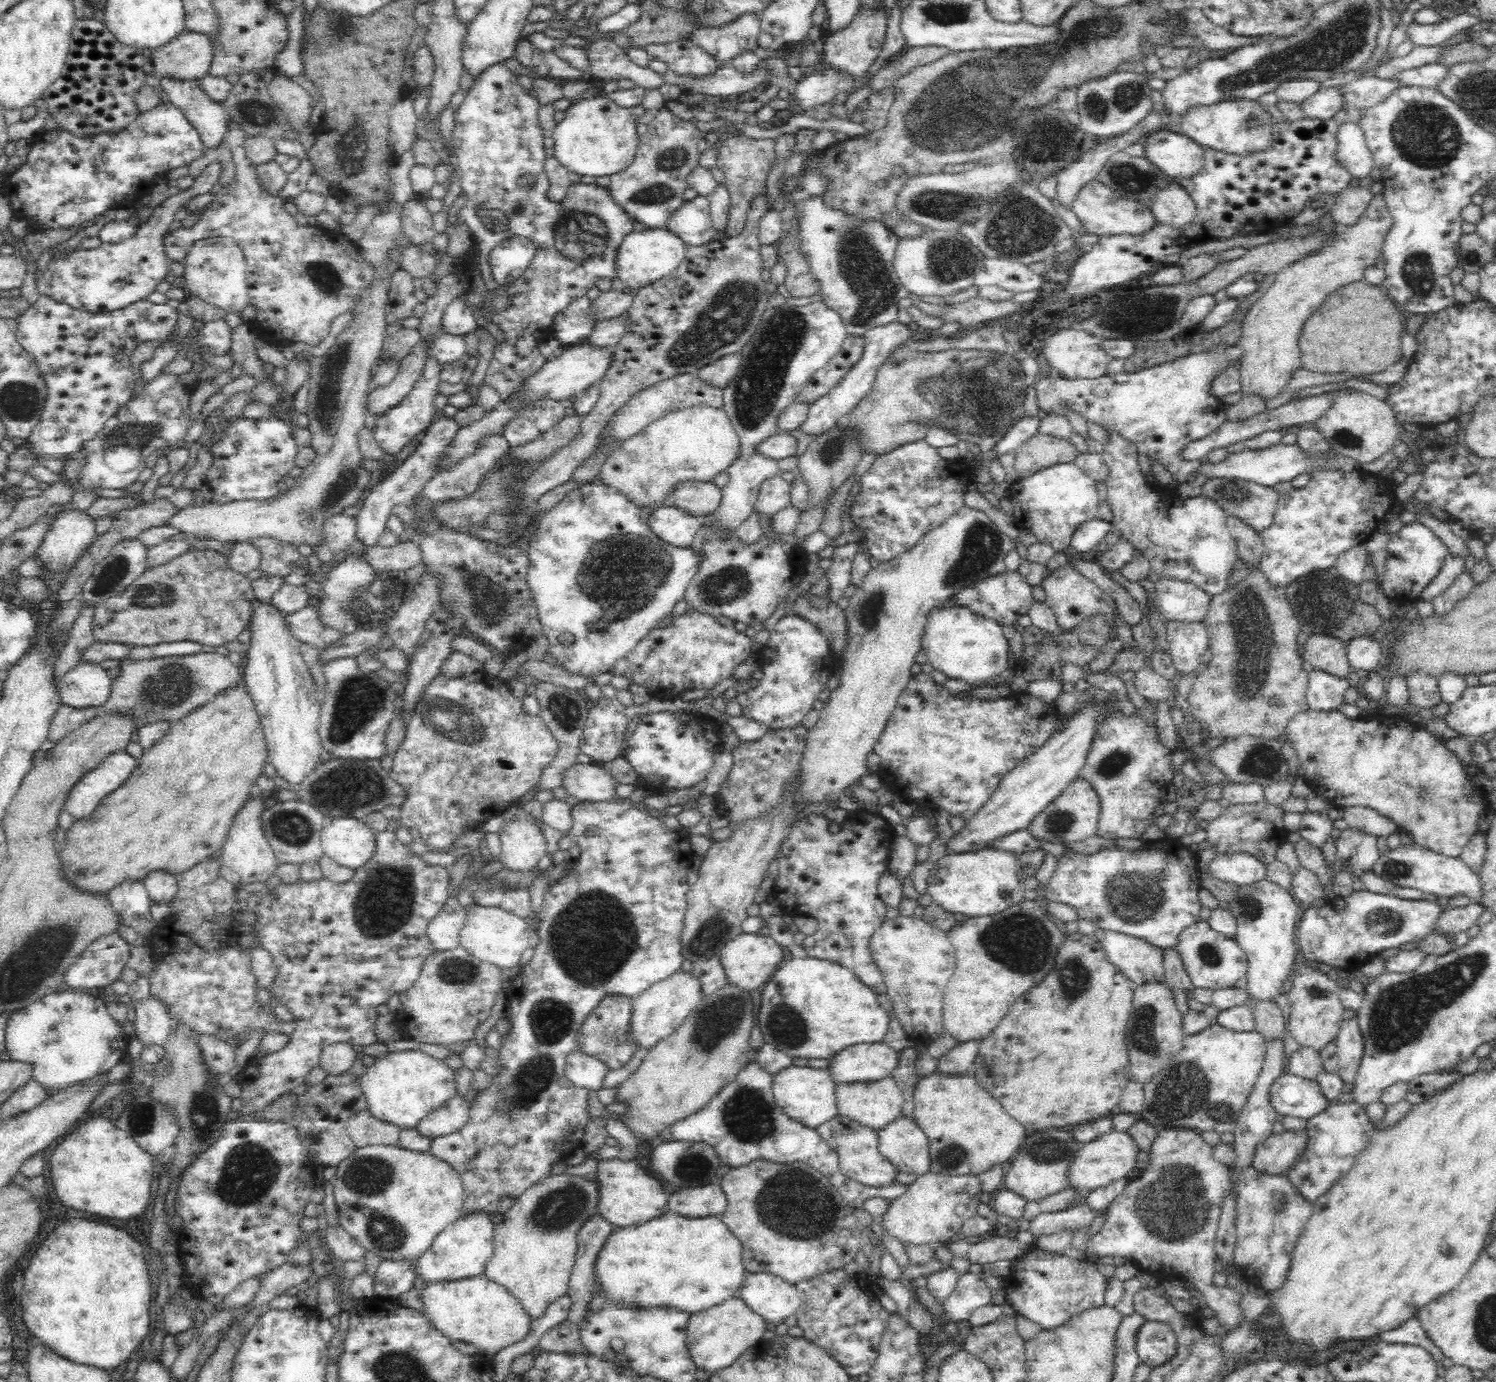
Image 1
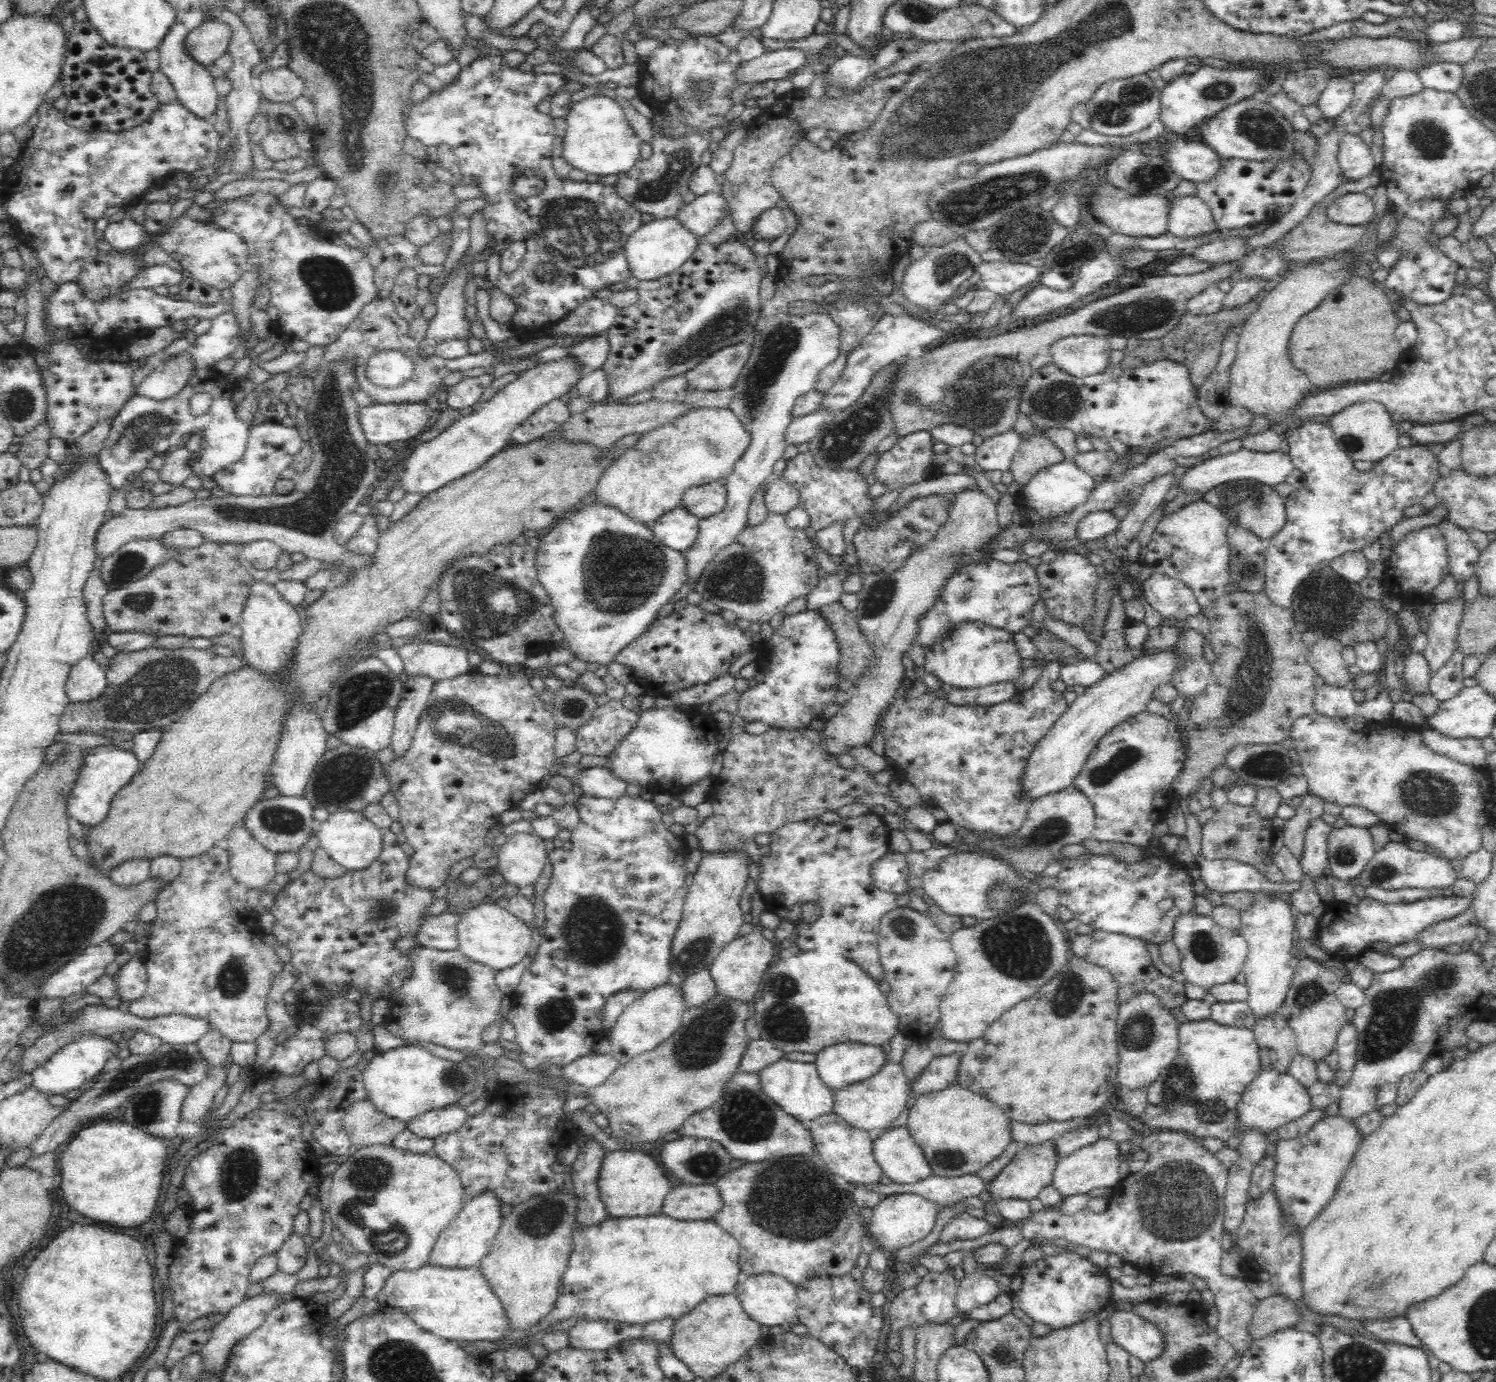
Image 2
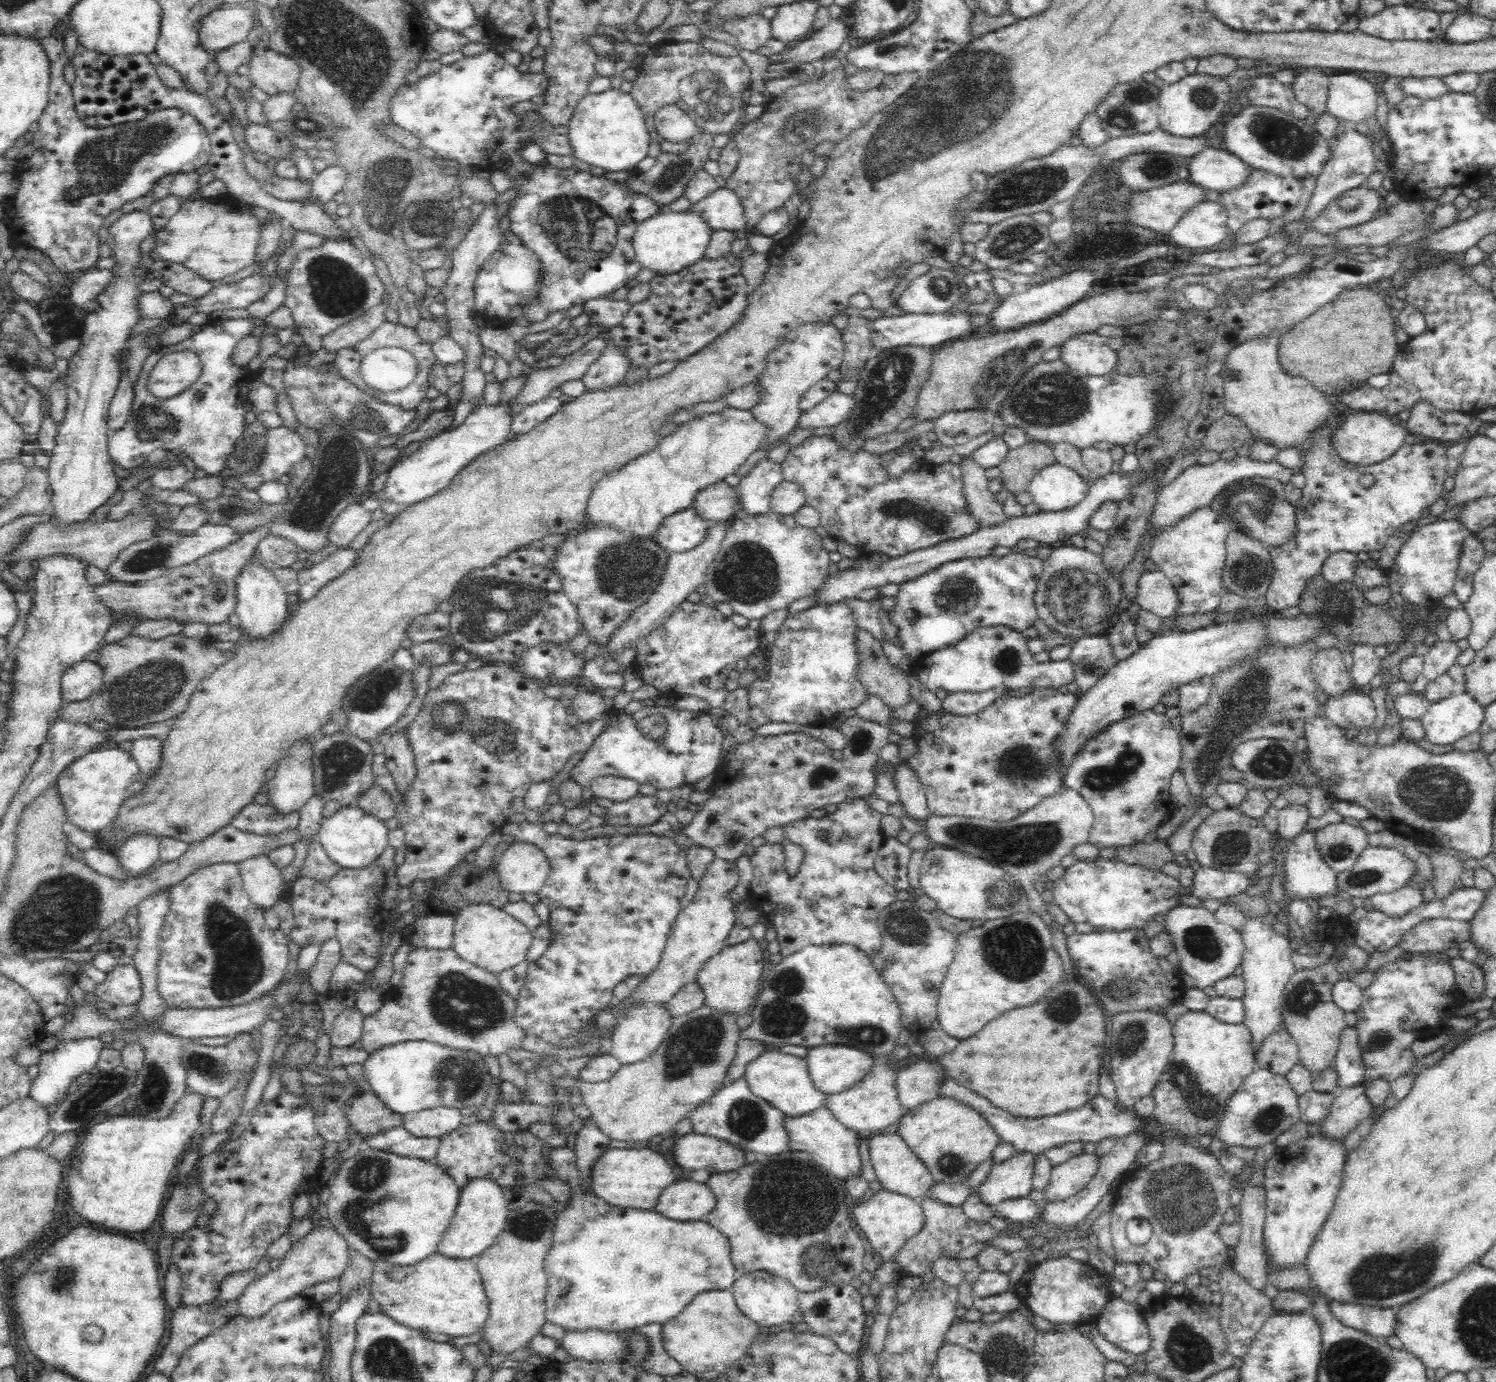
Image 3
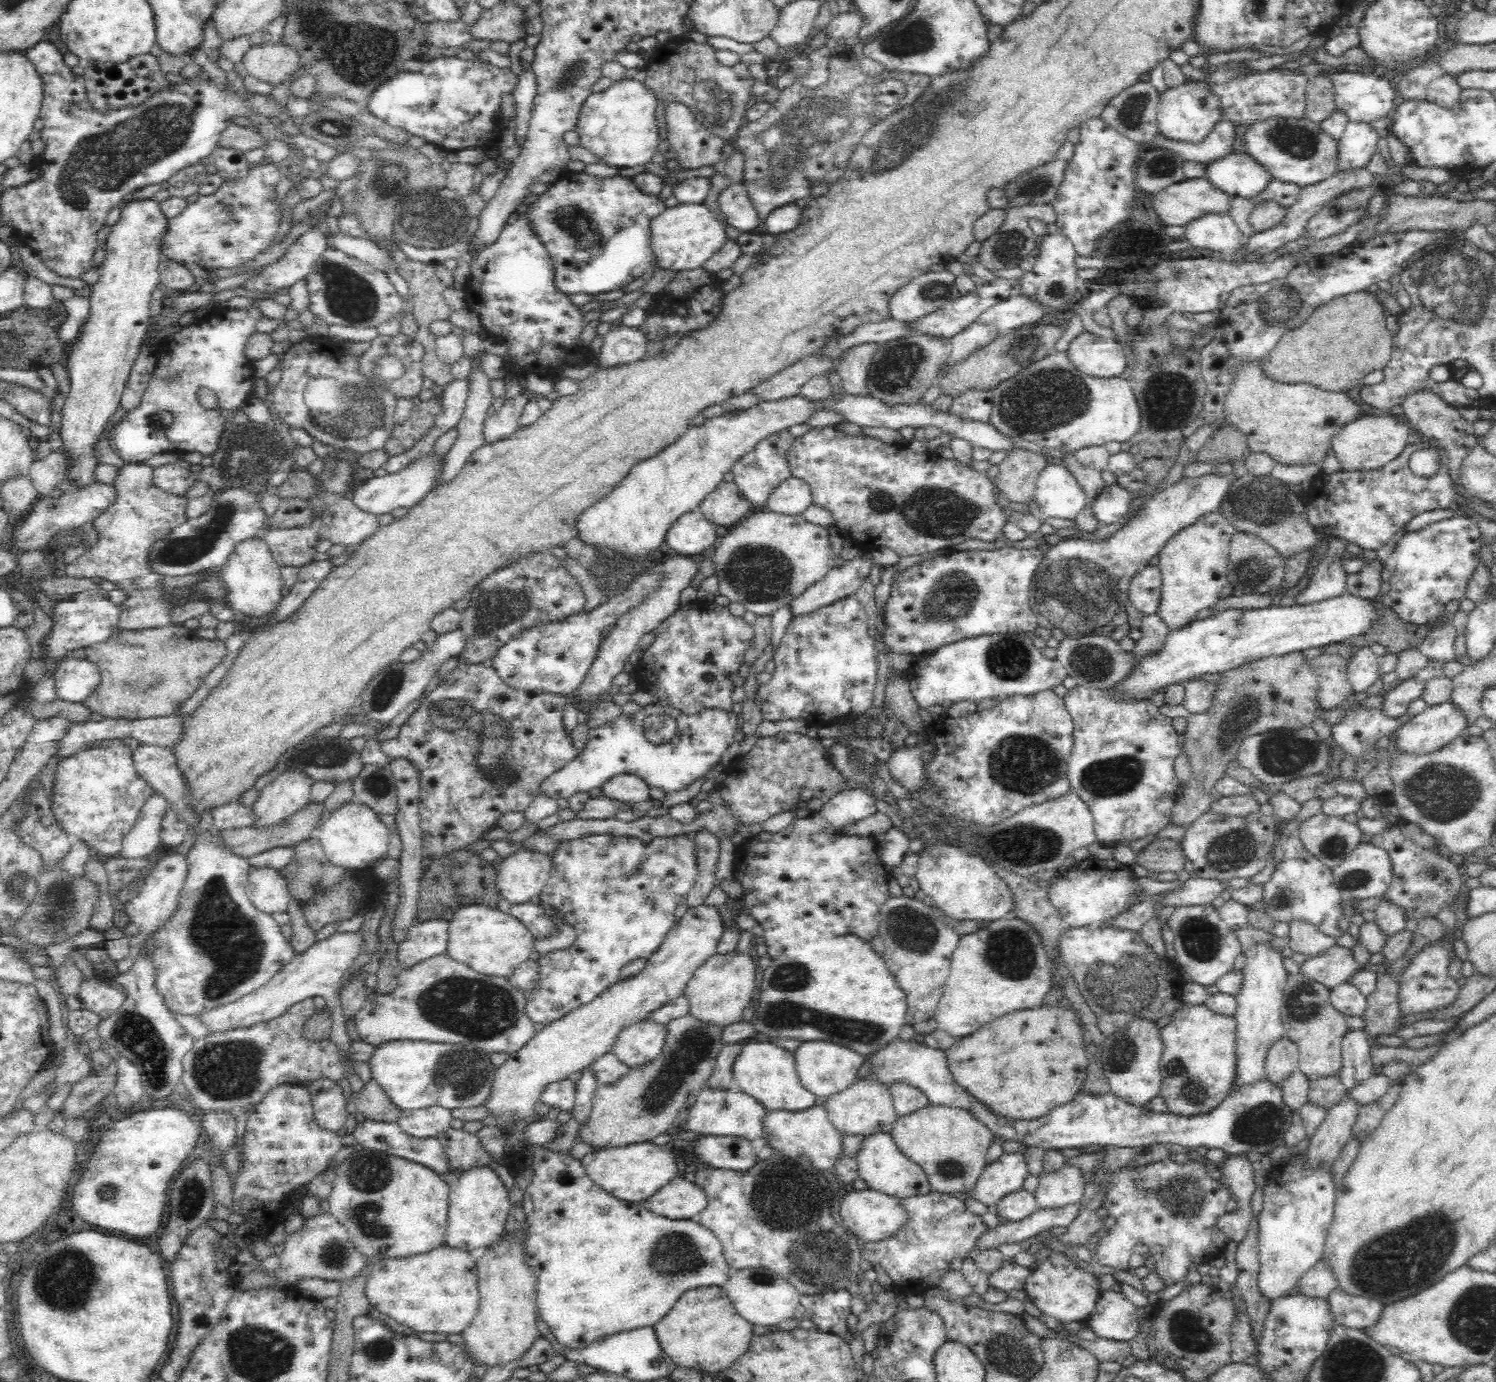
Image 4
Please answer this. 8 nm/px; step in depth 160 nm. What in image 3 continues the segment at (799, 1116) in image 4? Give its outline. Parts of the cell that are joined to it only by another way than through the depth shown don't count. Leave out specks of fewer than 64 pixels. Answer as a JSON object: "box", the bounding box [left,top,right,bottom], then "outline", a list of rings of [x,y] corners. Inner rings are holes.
{"box":[783,1107,862,1178],"outline":[[[825,1107],[800,1117],[786,1116],[783,1128],[789,1135],[790,1151],[804,1151],[811,1154],[813,1162],[834,1174],[836,1178],[849,1178],[862,1172],[857,1136],[846,1129]]]}

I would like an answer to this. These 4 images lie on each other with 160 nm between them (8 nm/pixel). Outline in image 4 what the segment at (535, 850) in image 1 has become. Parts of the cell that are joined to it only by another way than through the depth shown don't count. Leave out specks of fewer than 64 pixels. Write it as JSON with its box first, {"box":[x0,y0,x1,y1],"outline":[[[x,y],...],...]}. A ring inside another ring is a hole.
{"box":[496,849,552,905],"outline":[[[520,849],[496,864],[496,888],[511,905],[530,902],[539,896],[552,870],[551,857],[530,849]]]}

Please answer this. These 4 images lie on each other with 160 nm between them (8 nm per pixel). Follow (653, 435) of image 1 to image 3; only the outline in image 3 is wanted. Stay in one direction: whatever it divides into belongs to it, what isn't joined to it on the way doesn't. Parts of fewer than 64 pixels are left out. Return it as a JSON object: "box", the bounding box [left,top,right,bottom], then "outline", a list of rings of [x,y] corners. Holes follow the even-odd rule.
{"box":[586,407,768,538],"outline":[[[726,407],[722,412],[702,415],[682,423],[680,428],[659,440],[654,450],[631,460],[615,473],[603,476],[591,490],[586,504],[586,523],[608,525],[628,535],[646,538],[654,536],[667,516],[692,507],[694,497],[707,486],[722,482],[728,474],[734,474],[746,462],[752,452],[759,448],[768,433],[768,425],[752,414],[751,409],[740,410]]]}

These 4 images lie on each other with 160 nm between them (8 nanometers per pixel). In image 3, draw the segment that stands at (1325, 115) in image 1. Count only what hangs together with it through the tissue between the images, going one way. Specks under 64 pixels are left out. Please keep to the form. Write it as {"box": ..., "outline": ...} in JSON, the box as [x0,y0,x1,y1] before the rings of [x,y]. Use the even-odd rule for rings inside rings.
{"box":[1327,73,1378,125],"outline":[[[1353,73],[1329,76],[1327,112],[1352,125],[1374,118],[1378,108],[1376,84]]]}

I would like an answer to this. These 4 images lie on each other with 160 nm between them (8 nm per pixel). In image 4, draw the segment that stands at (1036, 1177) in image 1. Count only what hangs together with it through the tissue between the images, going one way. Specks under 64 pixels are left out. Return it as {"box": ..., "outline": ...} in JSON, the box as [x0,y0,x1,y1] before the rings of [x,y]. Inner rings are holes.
{"box":[970,1151,1028,1208],"outline":[[[1022,1151],[1004,1153],[1001,1158],[987,1164],[983,1169],[970,1196],[993,1208],[1006,1194],[1020,1190],[1028,1174],[1027,1163]]]}

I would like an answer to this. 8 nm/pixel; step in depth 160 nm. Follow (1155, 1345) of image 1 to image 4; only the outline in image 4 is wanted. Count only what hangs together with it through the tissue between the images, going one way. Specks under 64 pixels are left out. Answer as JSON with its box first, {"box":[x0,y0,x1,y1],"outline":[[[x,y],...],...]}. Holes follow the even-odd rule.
{"box":[1084,1290,1138,1341],"outline":[[[1104,1290],[1084,1324],[1100,1338],[1128,1341],[1138,1330],[1136,1307],[1121,1292]]]}

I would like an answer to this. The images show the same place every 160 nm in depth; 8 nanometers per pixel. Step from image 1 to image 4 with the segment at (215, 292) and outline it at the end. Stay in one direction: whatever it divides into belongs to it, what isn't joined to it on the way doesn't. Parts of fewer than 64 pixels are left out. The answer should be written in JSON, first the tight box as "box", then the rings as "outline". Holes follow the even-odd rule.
{"box":[161,163,282,271],"outline":[[[280,163],[253,165],[246,177],[226,180],[208,196],[196,202],[178,217],[168,220],[168,232],[163,239],[161,256],[174,262],[196,262],[206,271],[234,268],[252,260],[274,244],[282,215],[276,203],[276,187],[281,180]]]}

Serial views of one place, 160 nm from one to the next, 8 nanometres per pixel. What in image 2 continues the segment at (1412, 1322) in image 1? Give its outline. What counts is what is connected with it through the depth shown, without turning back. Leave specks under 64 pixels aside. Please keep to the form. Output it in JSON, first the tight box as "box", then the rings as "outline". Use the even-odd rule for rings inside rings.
{"box":[1360,1315,1420,1348],"outline":[[[1404,1315],[1394,1316],[1386,1319],[1360,1319],[1362,1326],[1372,1332],[1378,1340],[1385,1340],[1386,1343],[1399,1345],[1416,1346],[1420,1348],[1420,1339],[1412,1333],[1412,1327]]]}

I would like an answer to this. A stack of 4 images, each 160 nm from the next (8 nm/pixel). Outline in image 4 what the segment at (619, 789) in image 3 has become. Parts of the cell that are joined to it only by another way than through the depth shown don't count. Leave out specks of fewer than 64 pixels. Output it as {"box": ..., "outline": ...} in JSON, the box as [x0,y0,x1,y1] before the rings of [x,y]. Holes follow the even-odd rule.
{"box":[601,774,651,804],"outline":[[[618,774],[607,780],[601,788],[608,798],[628,804],[651,798],[648,783],[634,774]]]}

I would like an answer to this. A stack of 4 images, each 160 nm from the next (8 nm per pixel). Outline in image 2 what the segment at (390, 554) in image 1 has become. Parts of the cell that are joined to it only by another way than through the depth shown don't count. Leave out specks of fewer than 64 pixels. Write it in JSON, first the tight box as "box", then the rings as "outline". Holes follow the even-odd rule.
{"box":[94,361,383,569],"outline":[[[354,361],[321,363],[322,371],[313,379],[314,392],[305,410],[307,416],[308,433],[311,440],[313,457],[310,466],[298,477],[295,477],[294,489],[286,494],[273,492],[268,496],[234,496],[224,494],[222,497],[194,499],[178,506],[164,506],[160,508],[134,509],[126,507],[119,514],[106,518],[102,526],[96,530],[94,536],[94,550],[96,557],[104,560],[114,554],[127,542],[160,539],[163,534],[176,528],[193,528],[202,534],[205,540],[214,542],[230,542],[232,544],[248,544],[255,540],[270,540],[282,547],[286,553],[301,552],[308,558],[315,558],[326,562],[343,564],[350,569],[360,568],[372,564],[370,555],[355,556],[346,551],[344,545],[334,540],[335,524],[345,514],[357,510],[357,506],[366,502],[374,486],[381,480],[383,474],[378,471],[372,458],[368,456],[368,441],[365,438],[361,423],[358,420],[358,403],[352,399],[352,388],[359,388],[354,379]]]}

